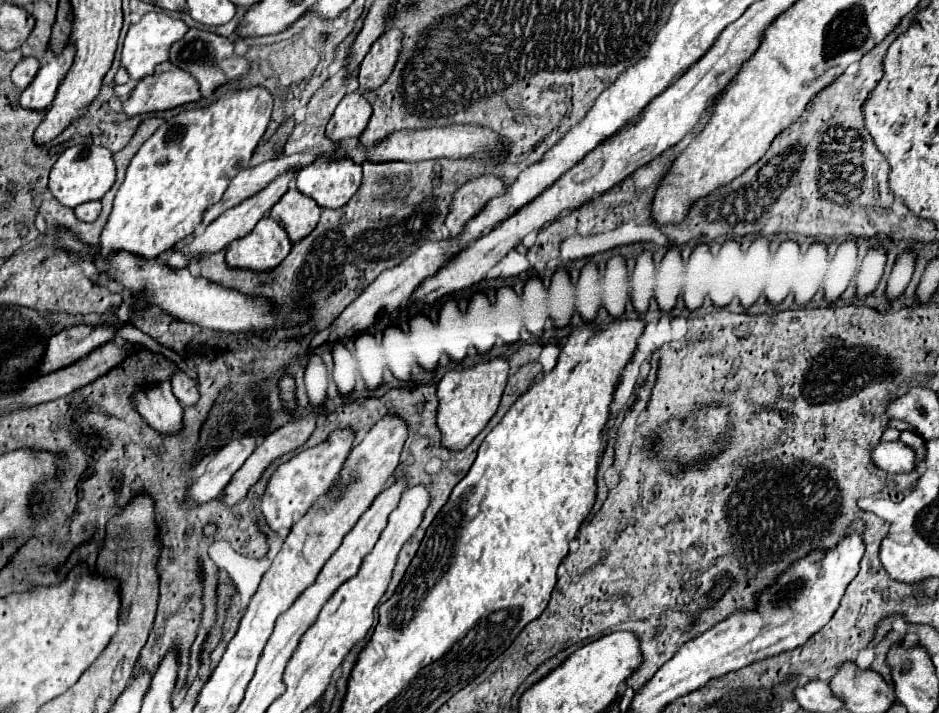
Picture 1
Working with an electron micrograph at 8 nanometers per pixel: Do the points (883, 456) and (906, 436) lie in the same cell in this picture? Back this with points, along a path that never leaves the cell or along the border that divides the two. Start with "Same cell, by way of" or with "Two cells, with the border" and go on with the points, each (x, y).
Two cells, with the border (899, 439), (901, 439), (904, 443), (907, 443), (909, 446), (911, 446), (911, 448), (915, 449), (915, 452), (917, 453), (918, 463)

